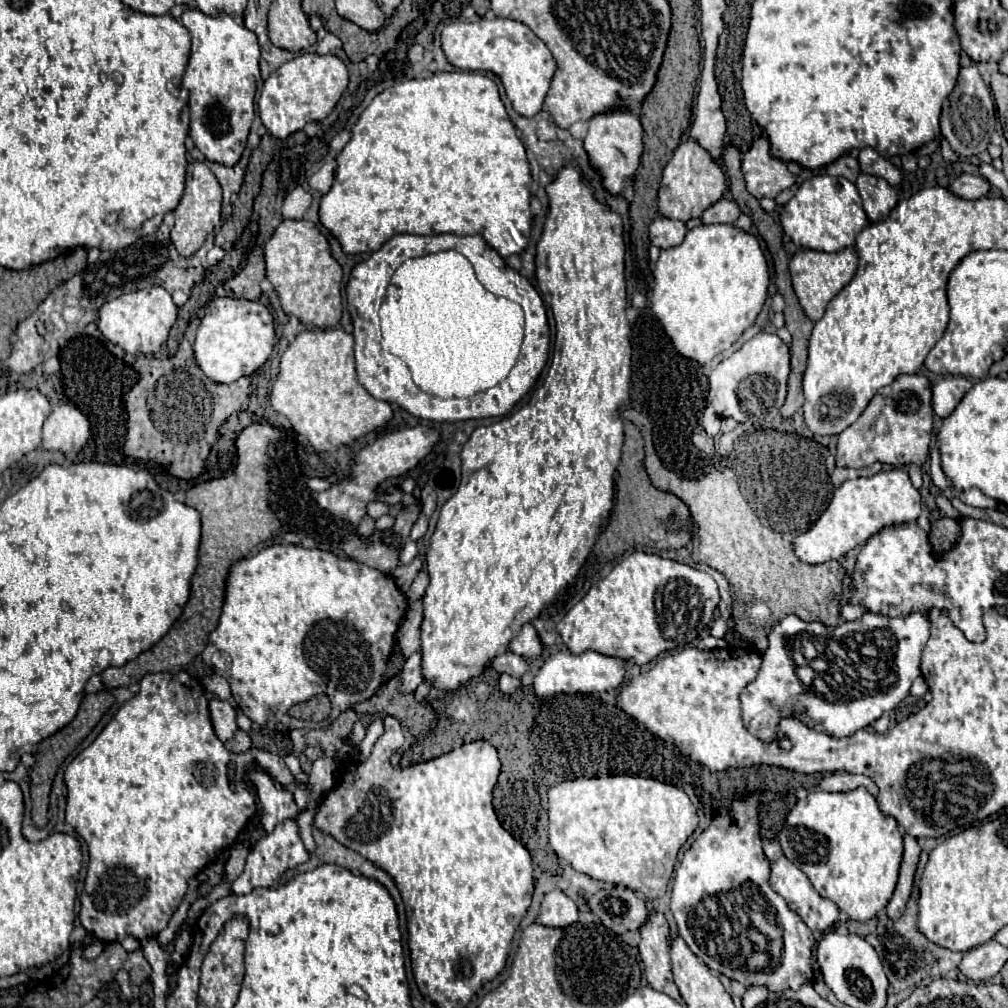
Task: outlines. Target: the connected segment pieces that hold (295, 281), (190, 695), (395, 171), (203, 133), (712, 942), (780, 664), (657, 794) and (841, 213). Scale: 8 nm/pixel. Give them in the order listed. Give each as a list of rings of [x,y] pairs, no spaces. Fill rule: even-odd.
[[[283,220],[265,244],[267,280],[275,286],[281,306],[287,314],[297,316],[305,326],[333,328],[343,314],[341,280],[343,270],[331,256],[331,246],[319,228],[309,220]]]
[[[179,672],[179,676],[177,674],[147,674],[141,680],[139,694],[133,696],[129,702],[125,702],[117,710],[117,714],[113,716],[113,720],[103,728],[103,732],[95,738],[95,742],[89,748],[85,748],[75,760],[77,762],[71,762],[69,768],[65,770],[65,784],[67,784],[67,822],[75,828],[75,832],[89,846],[89,870],[87,870],[83,894],[79,898],[81,900],[79,920],[81,920],[81,924],[85,926],[87,932],[95,934],[99,940],[105,940],[105,942],[123,942],[127,936],[133,936],[137,940],[155,938],[167,926],[169,918],[173,916],[173,912],[181,904],[181,900],[183,900],[183,896],[187,892],[187,882],[193,876],[197,876],[209,862],[217,860],[219,854],[223,852],[223,846],[225,848],[231,848],[235,844],[235,838],[245,828],[247,820],[255,814],[253,790],[251,790],[251,786],[247,782],[247,768],[253,766],[253,760],[255,760],[255,766],[257,768],[267,770],[271,774],[271,778],[277,780],[279,784],[283,784],[285,788],[295,782],[293,774],[289,772],[289,768],[285,766],[285,762],[283,762],[281,756],[271,754],[267,750],[259,750],[255,746],[249,748],[245,754],[233,754],[233,752],[229,752],[221,744],[221,740],[215,736],[213,726],[211,726],[207,698],[203,694],[203,688],[187,672]]]
[[[441,72],[431,78],[413,78],[407,82],[397,83],[373,98],[373,102],[365,108],[365,112],[359,116],[357,124],[353,126],[353,138],[337,156],[335,182],[333,182],[333,188],[321,198],[319,218],[323,226],[331,230],[331,234],[341,242],[347,254],[375,252],[393,234],[445,234],[449,232],[449,234],[459,234],[459,236],[473,236],[483,230],[487,244],[493,246],[503,258],[509,258],[511,254],[519,254],[525,250],[529,234],[531,234],[531,210],[529,210],[531,184],[533,184],[533,176],[531,176],[531,166],[529,166],[525,146],[521,138],[517,136],[517,128],[507,116],[497,84],[491,78],[483,76],[481,72]]]
[[[187,10],[181,20],[193,42],[191,58],[183,76],[183,86],[189,90],[189,136],[207,160],[235,166],[245,150],[247,134],[255,116],[255,90],[261,56],[257,36],[227,14],[207,16],[201,10]]]
[[[761,792],[737,794],[731,802],[731,808],[723,814],[717,814],[691,844],[691,848],[685,850],[673,880],[671,912],[677,920],[679,936],[711,970],[741,982],[745,988],[767,986],[771,992],[783,992],[787,988],[797,990],[801,984],[813,980],[815,936],[799,918],[799,914],[795,914],[787,902],[769,886],[771,868],[759,836],[759,808],[763,804],[759,796]]]
[[[865,612],[861,618],[857,618],[853,622],[843,622],[835,628],[825,626],[821,622],[803,622],[797,616],[785,616],[767,634],[769,646],[761,656],[763,664],[759,668],[759,674],[753,682],[749,682],[745,686],[745,690],[739,696],[743,724],[759,740],[763,740],[767,744],[777,742],[777,746],[781,750],[789,750],[793,746],[787,736],[779,738],[779,722],[783,718],[797,718],[803,724],[807,724],[815,730],[821,730],[829,736],[835,736],[835,738],[851,736],[857,730],[867,728],[881,714],[893,710],[909,694],[913,680],[917,676],[921,676],[921,670],[919,670],[921,650],[927,644],[929,628],[931,628],[931,618],[927,612],[911,612],[907,616],[895,616],[895,618]],[[803,632],[809,634],[811,642],[821,652],[821,658],[809,662],[797,654],[795,646]]]
[[[605,776],[605,778],[577,778],[577,780],[565,780],[561,784],[555,784],[549,790],[549,842],[551,848],[555,850],[555,854],[567,862],[571,862],[571,866],[577,872],[583,872],[595,880],[603,880],[603,882],[611,882],[611,884],[623,884],[627,888],[631,888],[633,892],[653,900],[653,898],[661,898],[667,892],[667,884],[669,878],[673,874],[673,866],[677,860],[677,852],[679,848],[687,842],[687,838],[693,834],[693,830],[697,828],[699,818],[697,818],[697,808],[691,804],[689,796],[683,792],[683,788],[673,786],[673,784],[663,784],[655,778],[641,778],[641,776]]]
[[[819,174],[801,184],[797,194],[781,210],[781,226],[785,234],[801,248],[839,252],[855,244],[855,236],[869,224],[861,196],[853,182],[843,176]]]

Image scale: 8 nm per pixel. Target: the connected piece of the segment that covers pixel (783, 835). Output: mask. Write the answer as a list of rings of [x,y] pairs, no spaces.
[[[855,788],[843,794],[829,794],[823,790],[811,792],[805,800],[799,800],[787,814],[785,826],[779,832],[779,844],[787,860],[791,860],[801,872],[807,874],[813,888],[823,896],[833,900],[839,910],[843,910],[853,920],[869,920],[881,908],[887,906],[899,876],[899,864],[903,856],[903,834],[893,816],[885,816],[877,800],[867,792],[867,788]]]

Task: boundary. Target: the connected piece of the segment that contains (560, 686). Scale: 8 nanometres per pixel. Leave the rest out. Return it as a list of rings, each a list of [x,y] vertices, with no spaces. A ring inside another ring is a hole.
[[[557,652],[551,654],[541,670],[535,676],[533,688],[537,696],[553,696],[553,694],[591,694],[591,692],[611,692],[617,690],[623,684],[625,678],[625,658],[605,656],[599,652],[583,652],[583,654],[571,654],[571,652]]]

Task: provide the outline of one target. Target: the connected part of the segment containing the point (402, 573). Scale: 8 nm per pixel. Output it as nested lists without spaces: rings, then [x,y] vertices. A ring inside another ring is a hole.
[[[417,556],[411,564],[395,568],[393,578],[395,578],[397,586],[399,586],[403,592],[407,592],[407,590],[409,590],[409,586],[411,586],[411,582],[413,582],[413,578],[417,576],[417,572],[419,572],[419,570],[421,570],[421,558]]]

